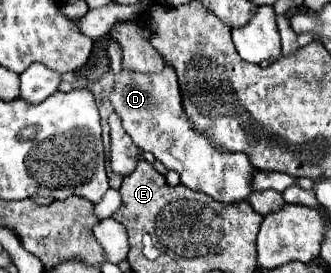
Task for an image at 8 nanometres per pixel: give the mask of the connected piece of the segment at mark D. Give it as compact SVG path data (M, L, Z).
M165 66L161 74L127 74L121 72L111 92L111 104L119 114L125 132L133 138L135 146L143 152L151 152L167 170L175 170L181 176L181 184L203 192L219 202L241 202L251 194L251 174L255 168L241 152L219 152L207 142L199 130L183 118L181 94L175 78L175 70Z

